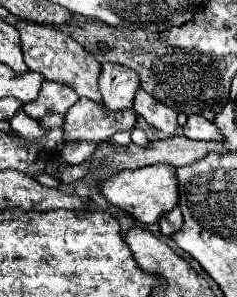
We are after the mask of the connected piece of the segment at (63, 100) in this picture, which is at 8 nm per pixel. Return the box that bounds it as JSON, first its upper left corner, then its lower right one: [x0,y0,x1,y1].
[24,81,80,119]

